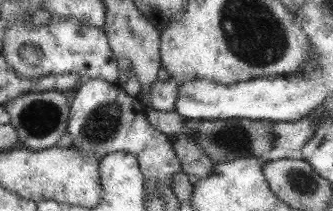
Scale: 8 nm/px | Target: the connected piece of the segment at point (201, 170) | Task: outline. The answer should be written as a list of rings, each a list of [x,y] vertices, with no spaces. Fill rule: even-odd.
[[[186,135],[171,137],[170,141],[182,171],[193,180],[208,177],[214,171],[215,163]]]

